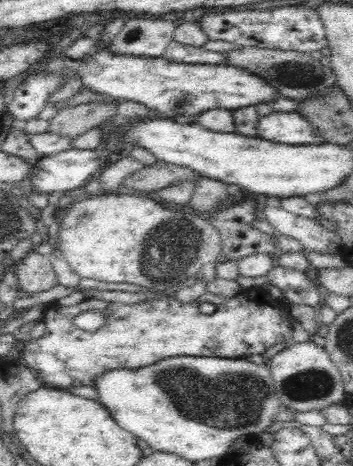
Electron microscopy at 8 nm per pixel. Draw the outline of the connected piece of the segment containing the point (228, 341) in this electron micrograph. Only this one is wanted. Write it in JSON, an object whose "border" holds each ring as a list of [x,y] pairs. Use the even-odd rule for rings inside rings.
{"border":[[[238,292],[234,297],[224,298],[214,293],[204,293],[191,301],[182,303],[176,298],[165,295],[148,297],[147,300],[135,304],[122,304],[100,300],[95,294],[87,294],[86,298],[74,306],[62,306],[58,301],[45,305],[42,313],[43,322],[46,324],[46,333],[39,339],[30,339],[22,344],[20,354],[28,368],[36,373],[37,377],[46,385],[67,390],[74,385],[89,385],[89,380],[98,375],[100,371],[108,369],[138,369],[162,359],[176,355],[203,355],[204,357],[220,357],[228,359],[245,358],[248,355],[262,354],[275,344],[286,342],[292,337],[292,319],[290,305],[286,302],[273,299],[268,302],[249,301],[244,293]],[[201,303],[214,303],[216,310],[211,314],[204,314],[198,310]],[[99,309],[107,313],[106,325],[98,331],[82,331],[72,323],[72,317],[88,311]]]}

